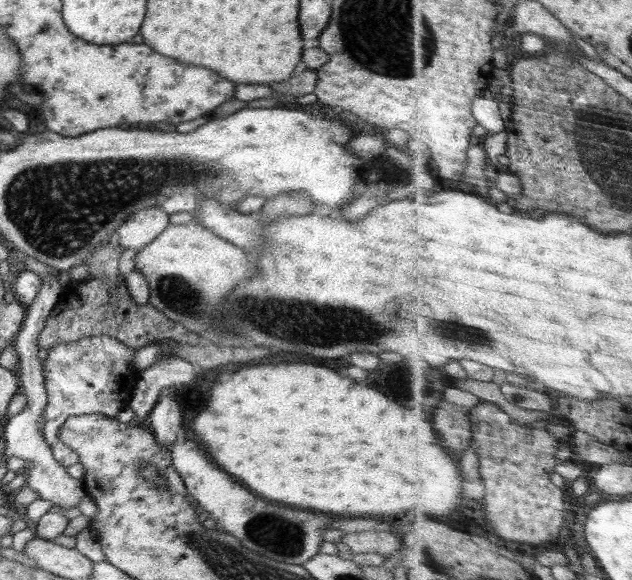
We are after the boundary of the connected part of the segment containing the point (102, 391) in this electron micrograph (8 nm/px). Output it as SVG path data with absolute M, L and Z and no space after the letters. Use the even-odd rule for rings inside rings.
M108 335L84 337L73 343L53 345L48 350L47 358L42 361L48 397L42 432L47 444L53 450L54 458L63 467L75 465L79 456L71 447L62 444L58 436L59 428L71 416L104 414L113 418L127 407L131 399L132 386L140 371L132 364L137 350L137 347L125 345Z

